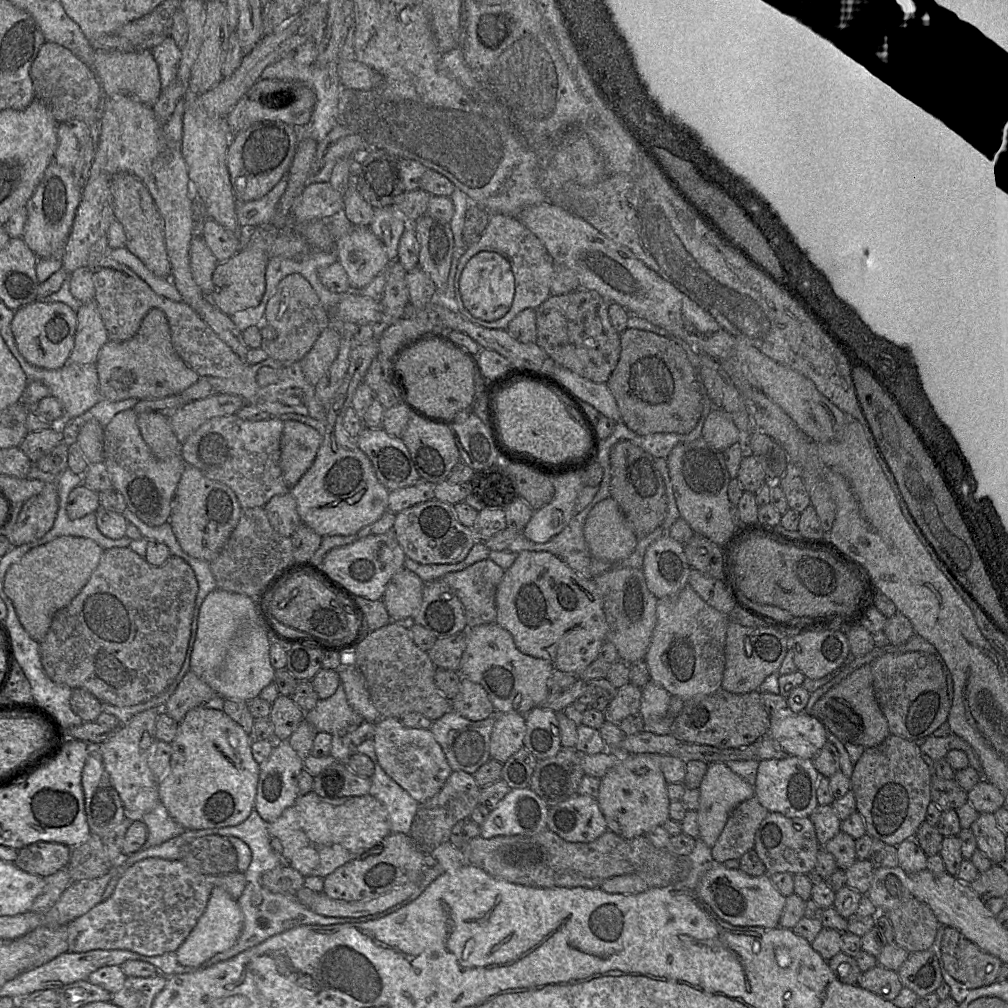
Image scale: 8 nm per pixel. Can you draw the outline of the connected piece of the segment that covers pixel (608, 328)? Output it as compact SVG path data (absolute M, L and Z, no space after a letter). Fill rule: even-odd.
M576 289L557 296L550 295L536 309L536 343L555 363L596 383L606 383L620 356L620 334L612 326L608 315L608 301L593 290Z

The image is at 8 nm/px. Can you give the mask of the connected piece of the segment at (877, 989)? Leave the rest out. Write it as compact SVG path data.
M879 964L862 972L857 984L888 1001L894 1000L903 987L897 971L886 969Z

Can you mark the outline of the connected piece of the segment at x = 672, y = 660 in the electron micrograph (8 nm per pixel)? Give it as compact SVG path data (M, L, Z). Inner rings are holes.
M688 584L675 595L658 599L656 613L656 625L644 659L651 680L663 687L671 697L682 700L708 695L721 688L729 623L727 615L709 606Z

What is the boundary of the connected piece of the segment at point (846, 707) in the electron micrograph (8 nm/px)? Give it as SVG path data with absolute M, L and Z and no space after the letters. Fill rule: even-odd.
M864 664L829 689L813 706L814 715L840 741L869 748L880 744L889 735L888 723L873 690L871 664Z

